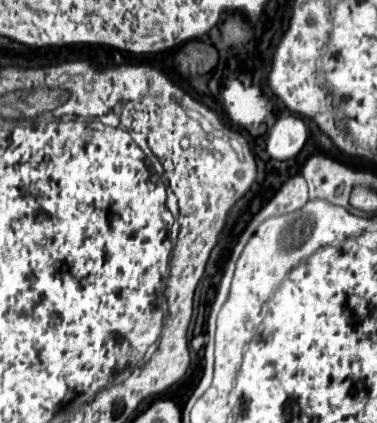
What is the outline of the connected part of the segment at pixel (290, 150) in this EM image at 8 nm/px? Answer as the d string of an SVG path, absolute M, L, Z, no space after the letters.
M282 114L274 128L266 134L266 152L271 159L285 161L298 155L309 138L309 130L302 118Z

